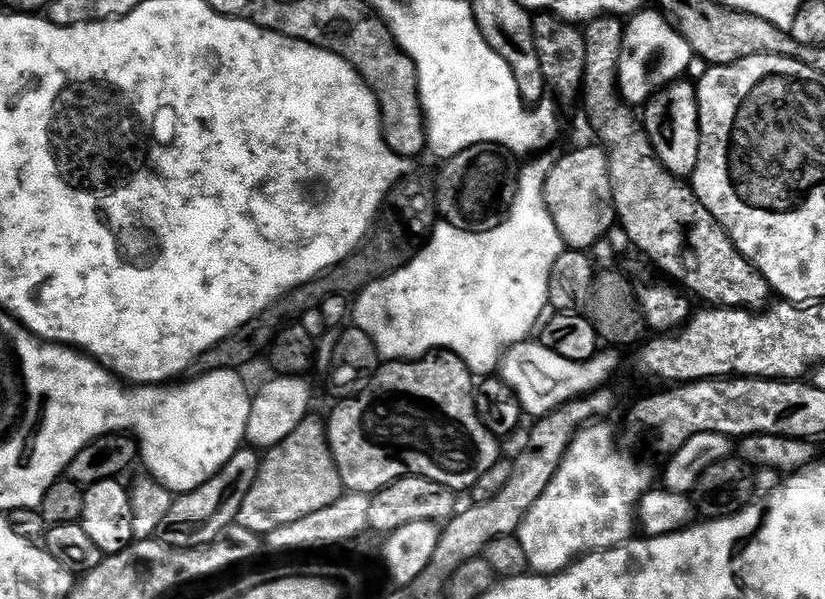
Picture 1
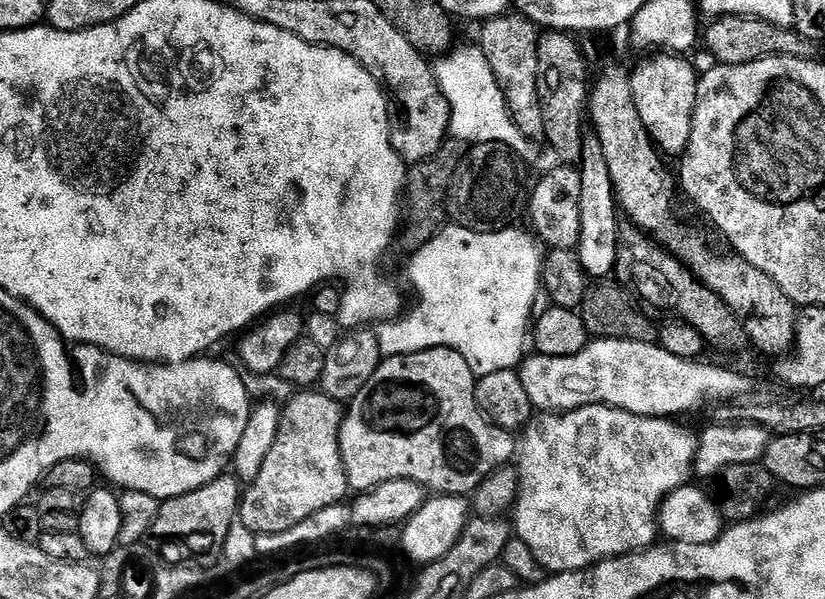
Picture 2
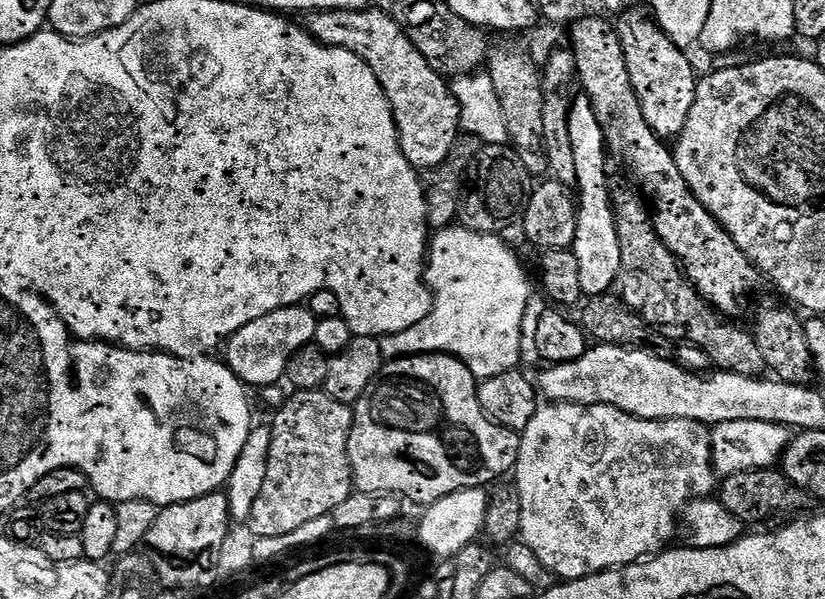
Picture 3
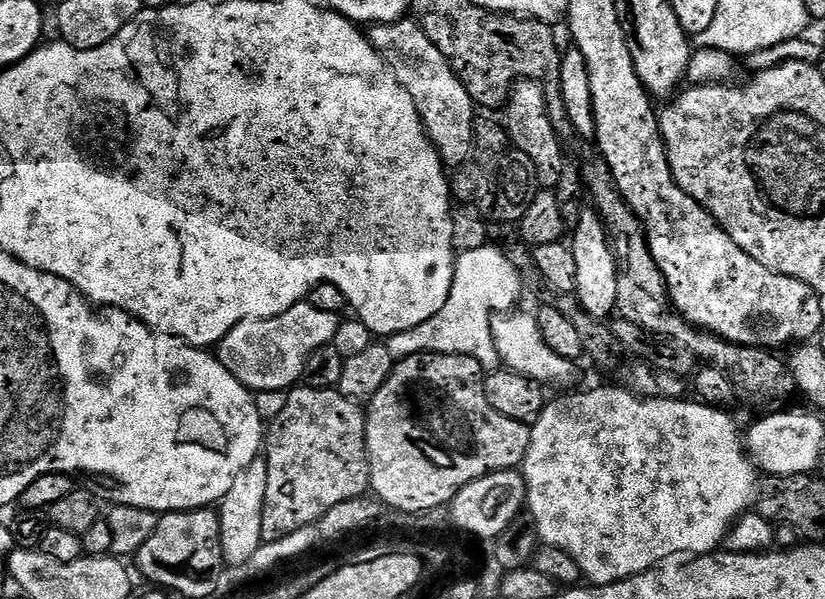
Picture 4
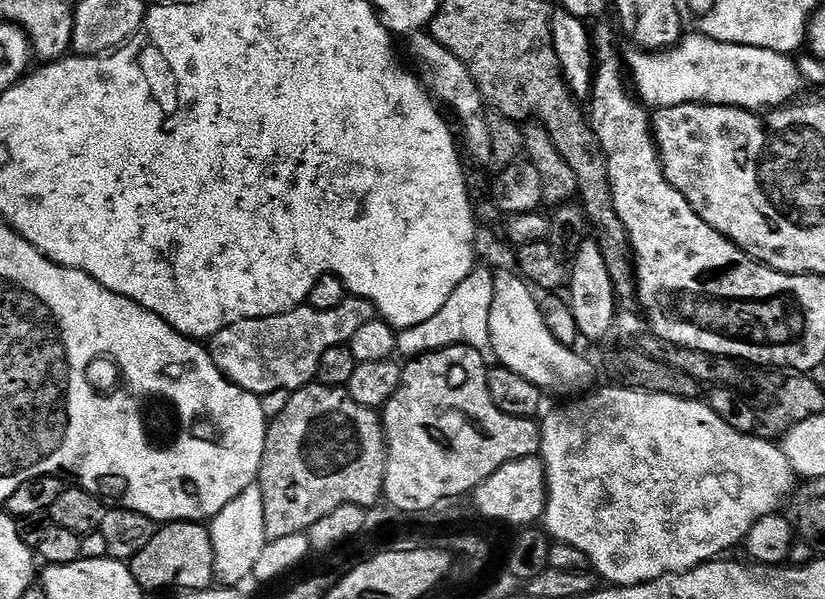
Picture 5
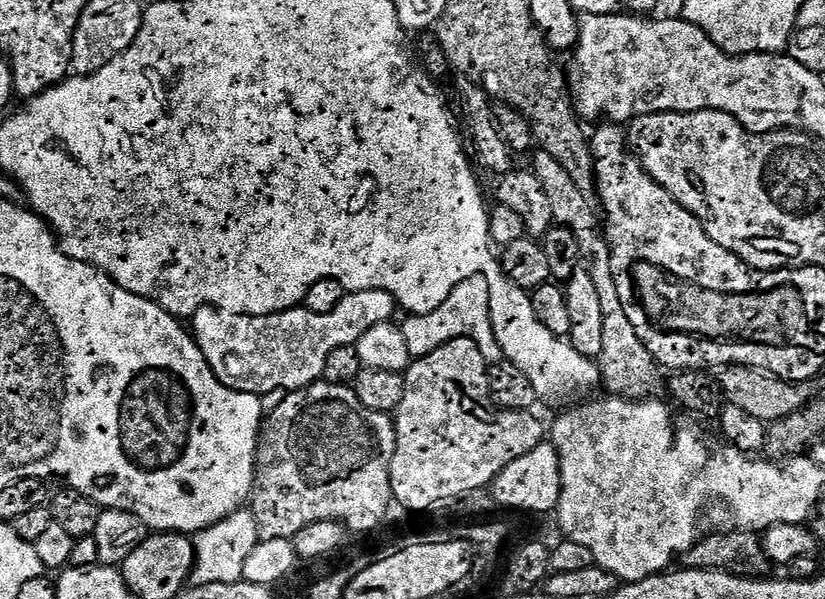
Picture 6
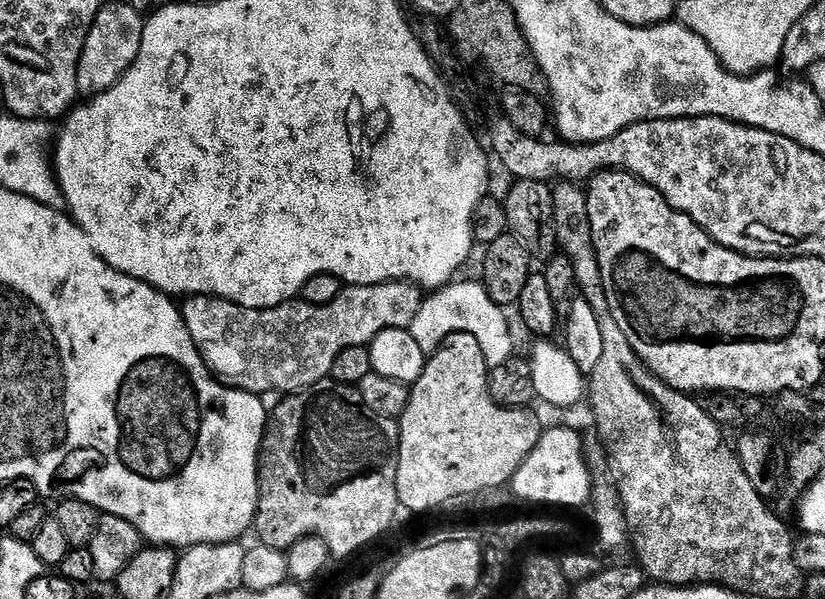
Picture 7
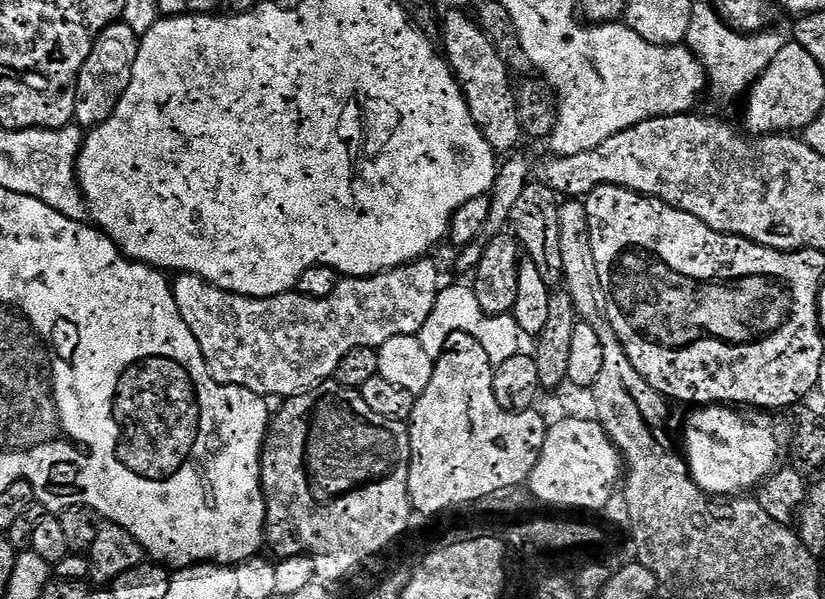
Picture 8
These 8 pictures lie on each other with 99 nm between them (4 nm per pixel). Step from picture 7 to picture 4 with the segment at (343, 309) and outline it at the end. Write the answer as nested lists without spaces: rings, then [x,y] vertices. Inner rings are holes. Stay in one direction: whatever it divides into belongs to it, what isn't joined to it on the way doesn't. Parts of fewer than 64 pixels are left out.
[[[301,302],[274,318],[247,320],[234,326],[234,330],[219,342],[218,359],[240,384],[253,393],[283,393],[303,377],[310,354],[333,343],[341,325],[337,313],[318,310],[313,304]]]

